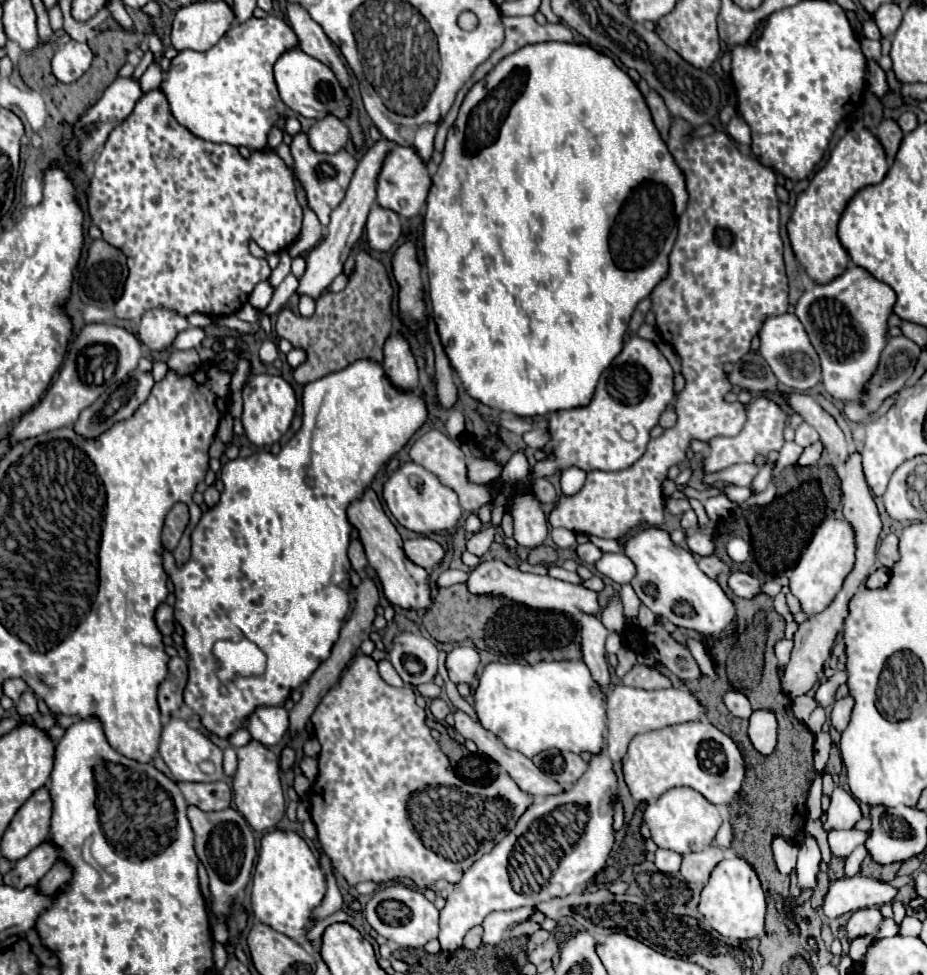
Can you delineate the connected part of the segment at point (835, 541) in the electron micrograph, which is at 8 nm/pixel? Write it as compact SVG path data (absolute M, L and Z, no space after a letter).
M833 515L827 516L824 523L816 529L810 545L802 553L790 577L790 591L800 601L800 607L808 617L818 615L820 611L824 611L824 607L828 607L828 603L832 603L844 583L844 577L848 575L848 571L852 571L852 563L856 559L854 553L856 547L852 539L852 527L848 527L848 523L844 521L834 519Z

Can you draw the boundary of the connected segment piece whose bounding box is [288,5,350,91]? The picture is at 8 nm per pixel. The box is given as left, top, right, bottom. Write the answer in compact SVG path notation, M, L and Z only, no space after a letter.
M288 5L288 21L290 21L294 33L298 35L298 43L302 47L302 51L316 57L324 65L328 65L334 71L334 75L338 77L340 85L346 91L350 91L350 79L348 79L348 71L346 71L344 63L340 61L330 39L324 35L322 27L316 21L312 21L308 11L300 5Z

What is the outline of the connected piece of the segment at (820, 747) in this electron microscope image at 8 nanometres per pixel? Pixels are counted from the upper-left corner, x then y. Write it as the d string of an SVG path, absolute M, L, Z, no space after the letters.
M820 731L820 733L815 736L814 743L814 767L816 769L816 777L820 777L820 779L823 777L822 769L824 769L826 761L828 761L830 747L832 747L832 739L830 739L830 735L824 733L824 731Z

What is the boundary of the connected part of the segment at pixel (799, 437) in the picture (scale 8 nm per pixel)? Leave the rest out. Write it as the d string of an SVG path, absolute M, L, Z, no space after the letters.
M800 423L798 427L796 427L796 443L800 445L800 447L808 447L808 445L812 445L812 443L816 443L820 439L820 435L816 433L816 429L814 427L810 427L808 423Z

